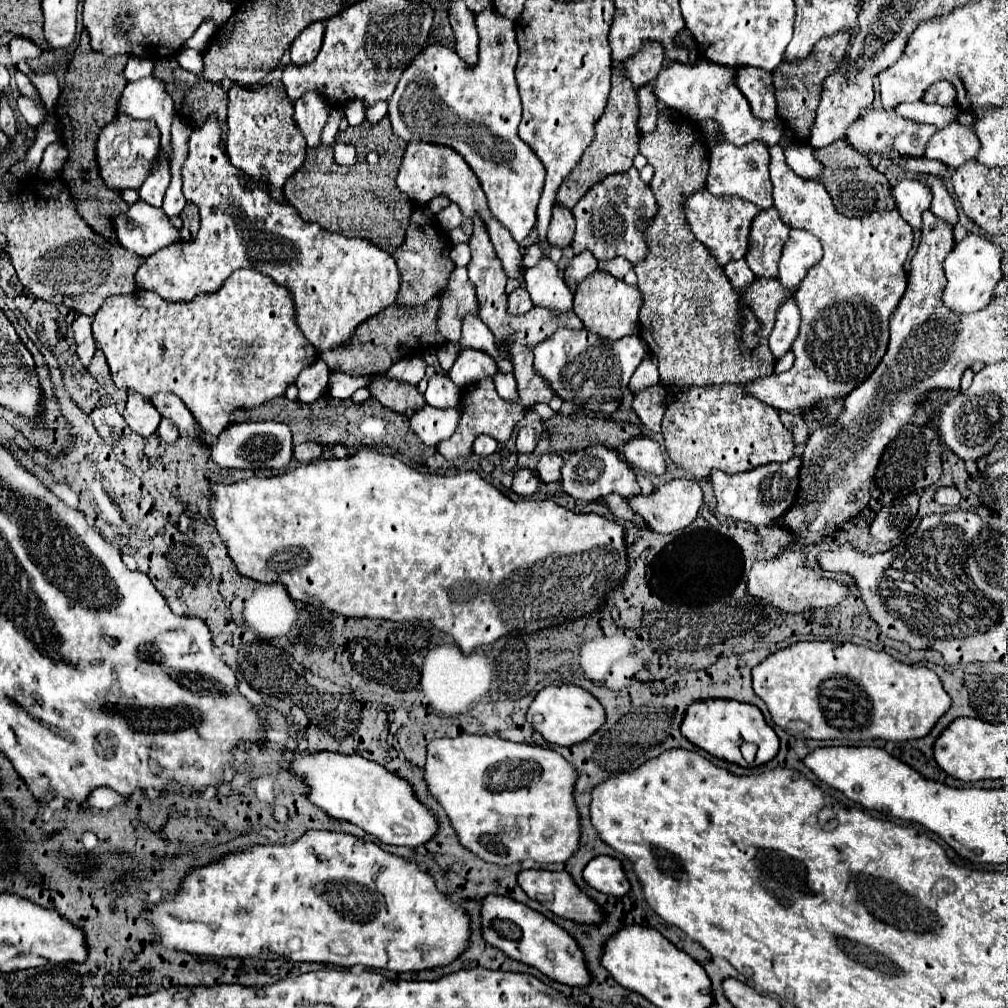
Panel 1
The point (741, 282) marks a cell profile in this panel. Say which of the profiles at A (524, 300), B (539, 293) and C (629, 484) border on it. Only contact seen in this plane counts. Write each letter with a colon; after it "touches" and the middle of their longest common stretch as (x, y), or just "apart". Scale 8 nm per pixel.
A: apart
B: apart
C: apart

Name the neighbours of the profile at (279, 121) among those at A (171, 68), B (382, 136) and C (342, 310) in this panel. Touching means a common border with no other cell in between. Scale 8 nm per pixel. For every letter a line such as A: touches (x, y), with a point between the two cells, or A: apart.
A: touches (226, 118)
B: touches (292, 174)
C: touches (268, 192)

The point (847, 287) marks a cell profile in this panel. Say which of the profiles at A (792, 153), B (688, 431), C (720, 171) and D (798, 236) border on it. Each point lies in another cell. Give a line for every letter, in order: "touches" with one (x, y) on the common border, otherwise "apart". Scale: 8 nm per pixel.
A: touches (794, 170)
B: touches (758, 399)
C: touches (770, 176)
D: touches (821, 248)

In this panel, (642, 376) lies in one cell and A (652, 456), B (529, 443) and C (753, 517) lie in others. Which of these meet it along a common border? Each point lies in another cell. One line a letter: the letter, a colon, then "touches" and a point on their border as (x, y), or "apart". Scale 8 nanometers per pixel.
A: apart
B: apart
C: apart

